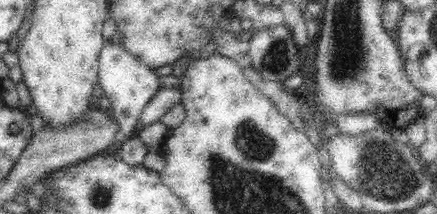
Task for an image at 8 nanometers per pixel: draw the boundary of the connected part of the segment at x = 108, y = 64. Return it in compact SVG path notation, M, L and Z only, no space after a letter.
M104 40L98 57L98 84L105 90L104 97L110 99L112 103L114 119L118 124L118 129L113 143L109 147L98 151L96 156L107 153L116 154L119 145L135 133L135 127L139 124L139 118L143 108L149 103L149 99L155 95L155 91L159 87L159 81L157 79L158 77L152 71L152 68L143 63L130 51L127 51L121 44Z

